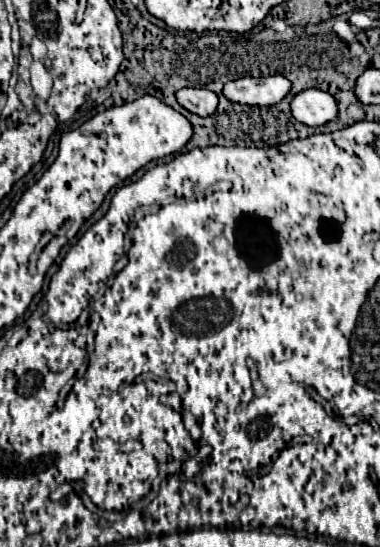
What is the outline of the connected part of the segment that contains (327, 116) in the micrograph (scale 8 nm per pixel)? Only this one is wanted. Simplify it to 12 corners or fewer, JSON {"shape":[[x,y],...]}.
{"shape":[[300,91],[292,103],[296,121],[320,127],[336,119],[334,97]]}

